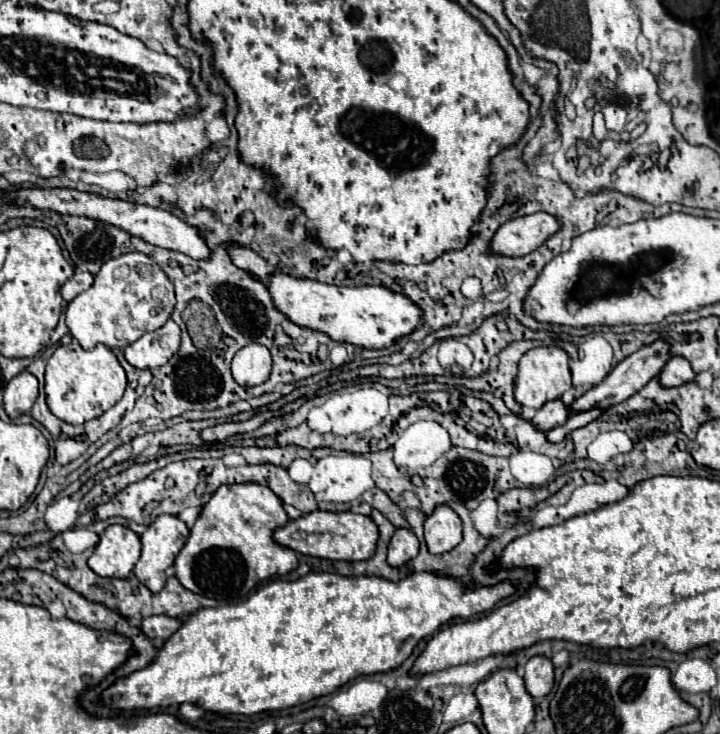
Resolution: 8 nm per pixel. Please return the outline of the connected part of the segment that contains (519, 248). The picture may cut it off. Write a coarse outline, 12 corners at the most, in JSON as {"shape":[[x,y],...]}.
{"shape":[[546,212],[498,228],[492,250],[524,256],[556,234],[562,222]]}

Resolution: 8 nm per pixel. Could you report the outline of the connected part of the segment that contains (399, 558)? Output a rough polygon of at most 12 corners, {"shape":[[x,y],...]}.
{"shape":[[396,528],[388,564],[402,566],[418,554],[410,528]]}

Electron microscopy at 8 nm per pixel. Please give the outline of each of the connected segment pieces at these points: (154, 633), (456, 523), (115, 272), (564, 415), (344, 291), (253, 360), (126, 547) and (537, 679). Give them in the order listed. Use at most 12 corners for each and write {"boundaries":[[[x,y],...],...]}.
{"boundaries":[[[150,616],[140,630],[156,648],[182,626],[180,618]],[[446,504],[424,522],[426,546],[442,554],[462,540],[462,520]],[[142,252],[104,262],[66,306],[84,350],[126,348],[172,316],[174,284]],[[562,400],[546,402],[532,424],[552,430],[566,424],[570,406]],[[226,246],[266,282],[290,322],[336,342],[386,348],[422,310],[384,286],[290,278]],[[250,344],[232,358],[240,386],[258,386],[270,376],[266,346]],[[112,524],[100,534],[88,566],[106,578],[128,578],[140,538]],[[532,656],[524,666],[526,690],[546,696],[554,686],[554,664]]]}

